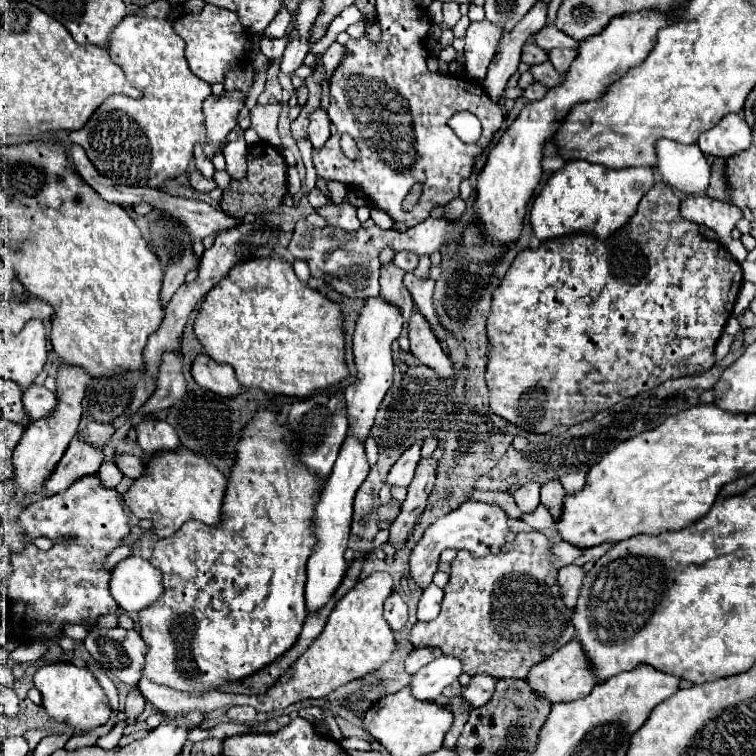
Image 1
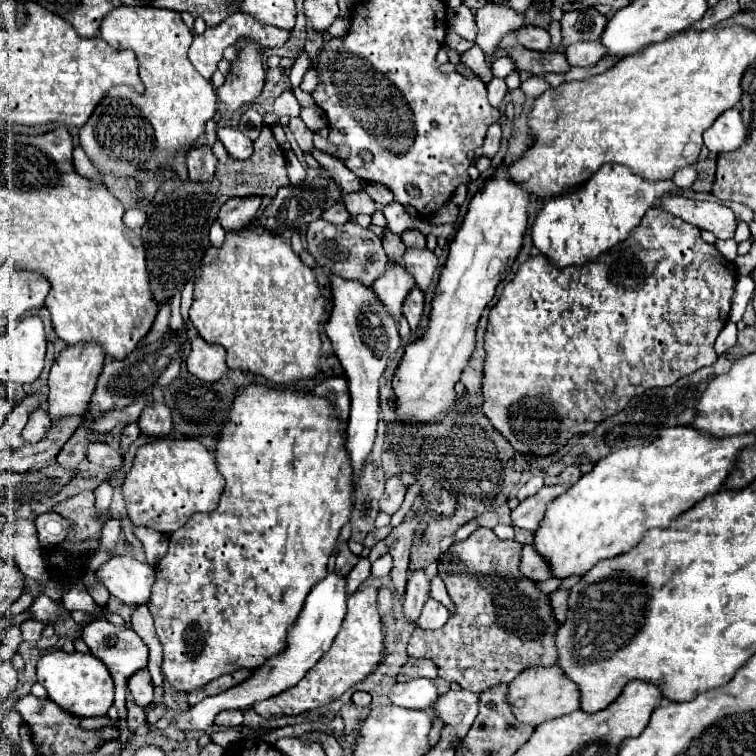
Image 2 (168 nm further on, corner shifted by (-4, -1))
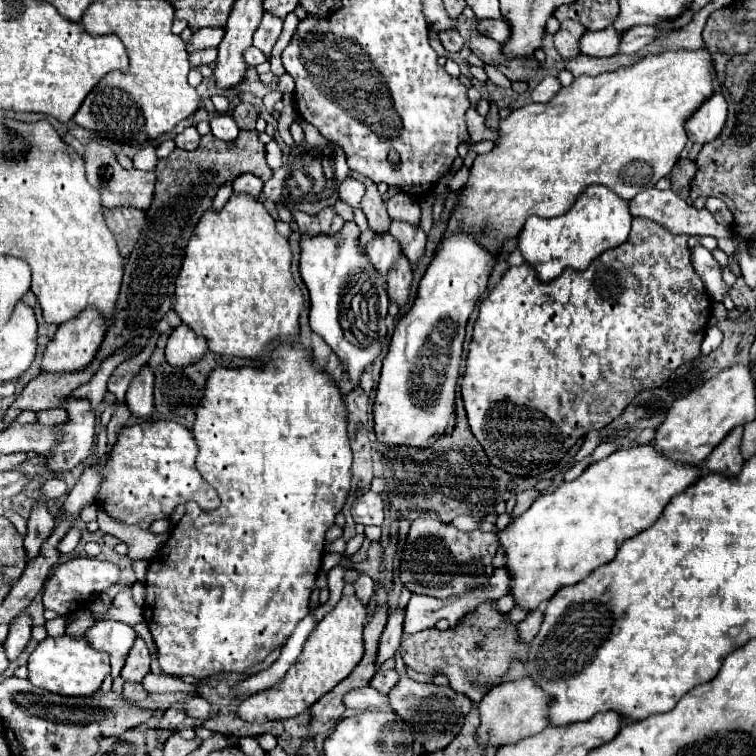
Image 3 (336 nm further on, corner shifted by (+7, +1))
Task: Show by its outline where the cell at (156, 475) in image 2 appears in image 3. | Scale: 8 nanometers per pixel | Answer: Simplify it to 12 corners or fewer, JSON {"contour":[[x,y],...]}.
{"contour":[[177,422],[121,430],[97,504],[145,530],[219,506]]}

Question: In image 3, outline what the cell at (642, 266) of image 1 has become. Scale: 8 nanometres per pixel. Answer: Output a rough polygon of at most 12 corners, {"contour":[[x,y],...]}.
{"contour":[[687,236],[511,266],[461,382],[515,476],[699,358]]}

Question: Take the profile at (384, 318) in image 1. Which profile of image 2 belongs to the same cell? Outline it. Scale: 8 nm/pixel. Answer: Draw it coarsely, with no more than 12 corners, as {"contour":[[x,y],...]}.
{"contour":[[388,260],[374,292],[398,320],[414,280],[404,264]]}

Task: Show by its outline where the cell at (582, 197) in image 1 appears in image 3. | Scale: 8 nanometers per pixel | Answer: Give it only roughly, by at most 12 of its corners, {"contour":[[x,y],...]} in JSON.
{"contour":[[589,186],[563,216],[531,216],[519,250],[541,282],[625,242],[629,202]]}

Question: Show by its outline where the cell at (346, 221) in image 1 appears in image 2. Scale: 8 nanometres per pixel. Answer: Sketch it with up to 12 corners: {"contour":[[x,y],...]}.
{"contour":[[362,190],[344,194],[352,216],[374,214],[376,202]]}

